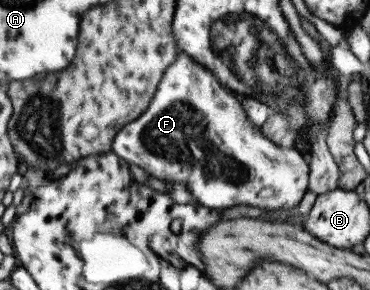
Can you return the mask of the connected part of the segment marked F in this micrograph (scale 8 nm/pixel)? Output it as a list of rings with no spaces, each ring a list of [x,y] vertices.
[[[178,51],[177,58],[165,68],[145,113],[117,131],[110,152],[128,164],[133,163],[143,168],[147,175],[155,179],[187,187],[194,201],[209,209],[250,205],[278,211],[296,207],[308,191],[307,161],[294,148],[283,148],[270,143],[261,134],[261,127],[249,121],[238,97],[218,83],[211,70],[195,62],[185,52]]]

